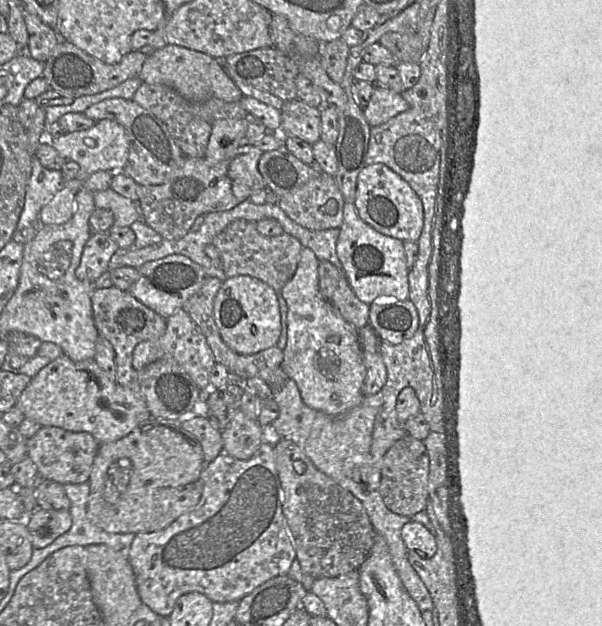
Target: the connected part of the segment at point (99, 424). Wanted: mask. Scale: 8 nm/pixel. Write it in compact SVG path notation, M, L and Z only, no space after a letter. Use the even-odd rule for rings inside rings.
M62 355L50 362L31 378L29 385L21 394L16 406L25 416L42 427L58 427L71 432L87 432L99 443L119 440L135 428L151 419L145 401L134 391L111 381L94 359L73 361Z

